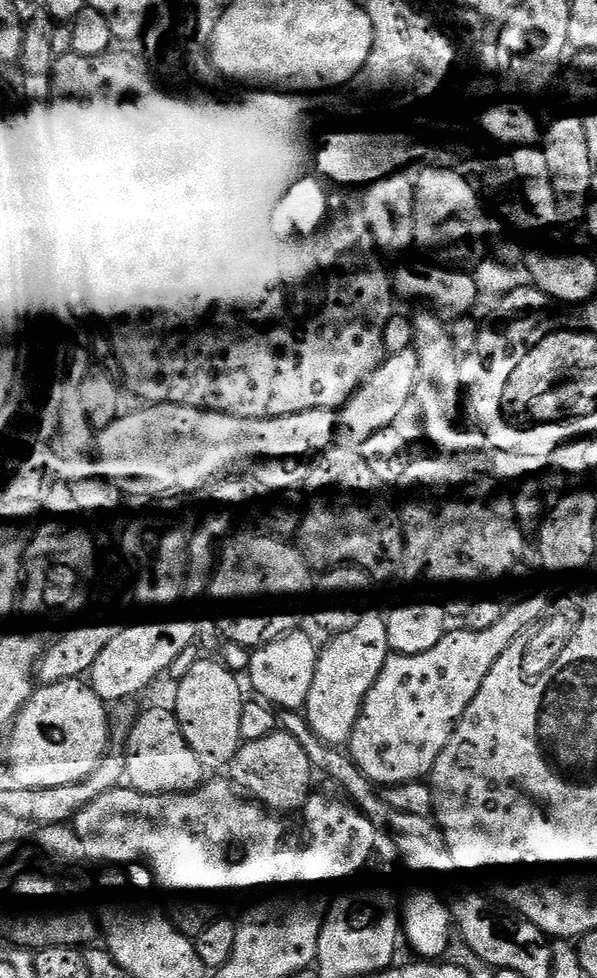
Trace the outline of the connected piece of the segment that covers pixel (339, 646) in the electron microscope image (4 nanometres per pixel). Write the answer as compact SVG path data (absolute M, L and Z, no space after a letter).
M365 611L350 630L337 632L328 645L319 649L314 670L314 686L306 705L308 725L329 746L347 745L360 717L366 694L378 682L382 666L388 660L388 622L383 615Z

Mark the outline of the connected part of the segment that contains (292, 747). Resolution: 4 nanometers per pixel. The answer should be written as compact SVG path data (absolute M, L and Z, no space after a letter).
M283 730L271 732L266 738L241 743L236 757L232 759L231 772L231 783L249 801L276 814L292 812L295 808L296 811L303 809L314 791L314 785L312 785L314 769L310 758L306 758L306 750L302 750L302 746L298 746L298 738L294 738Z

